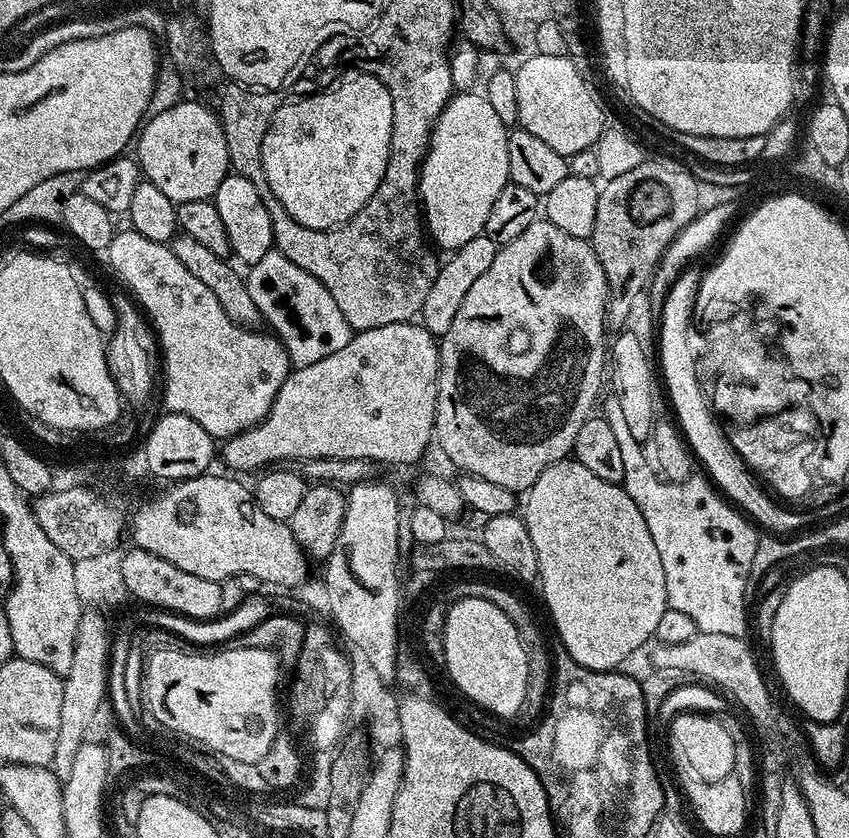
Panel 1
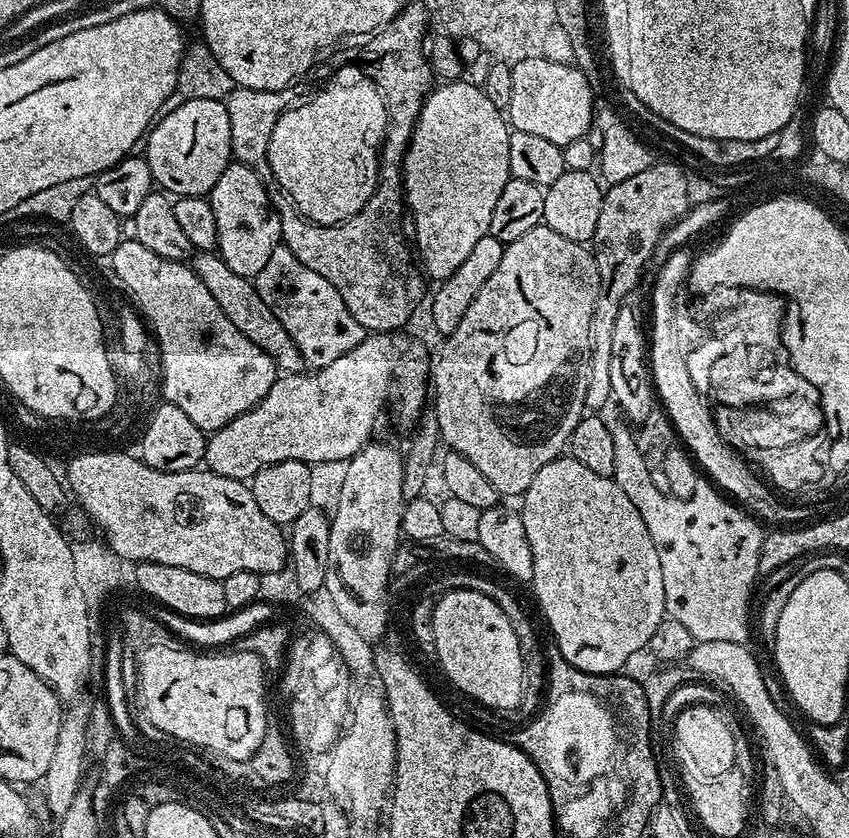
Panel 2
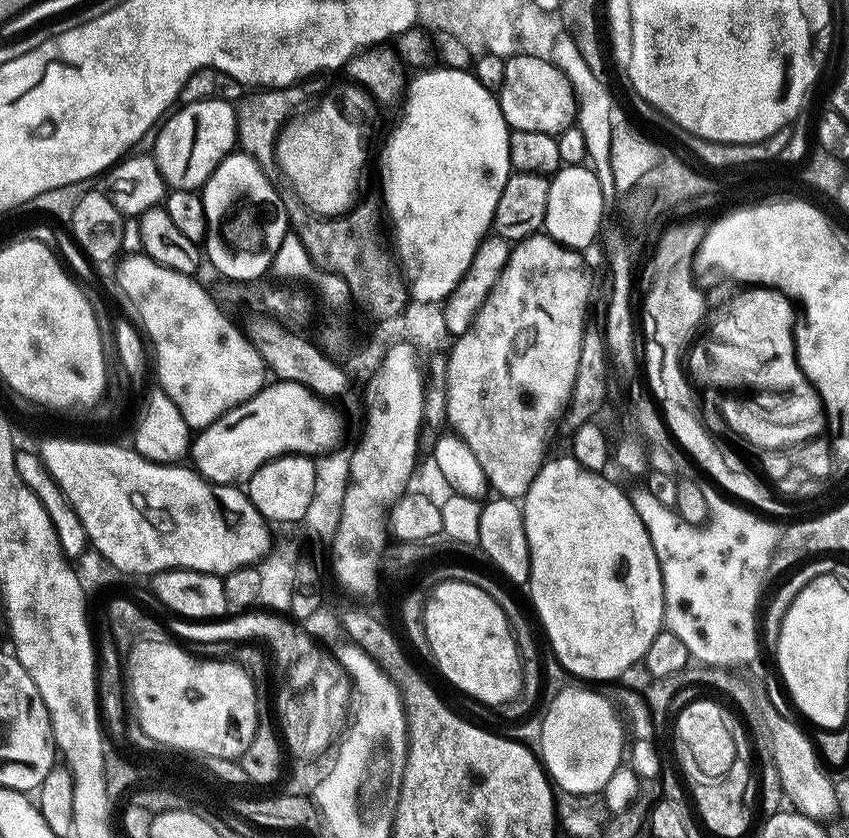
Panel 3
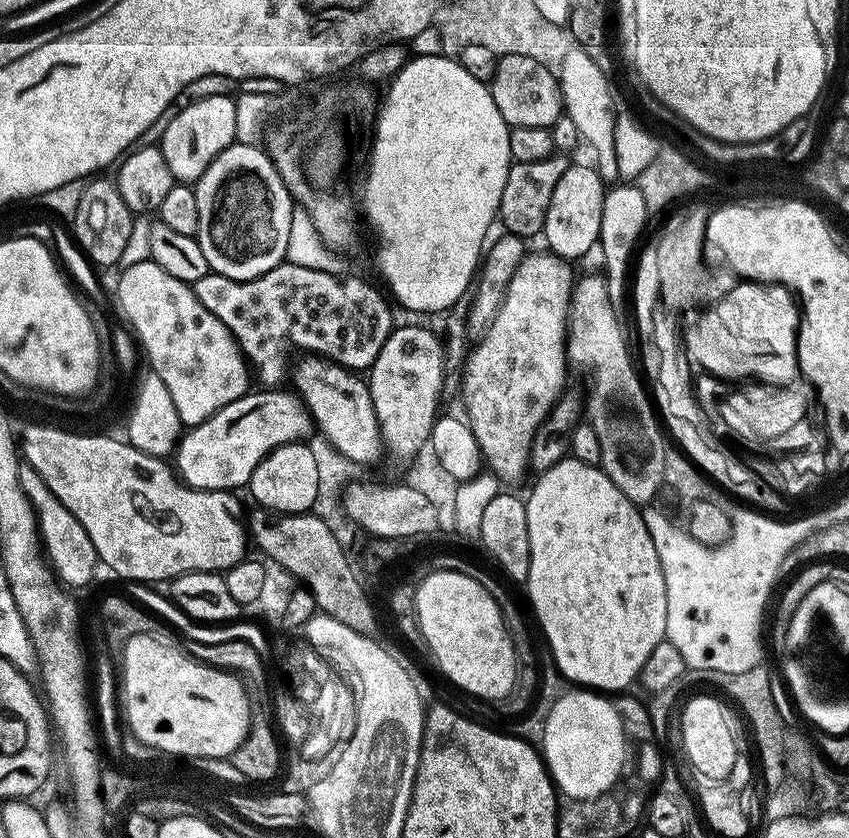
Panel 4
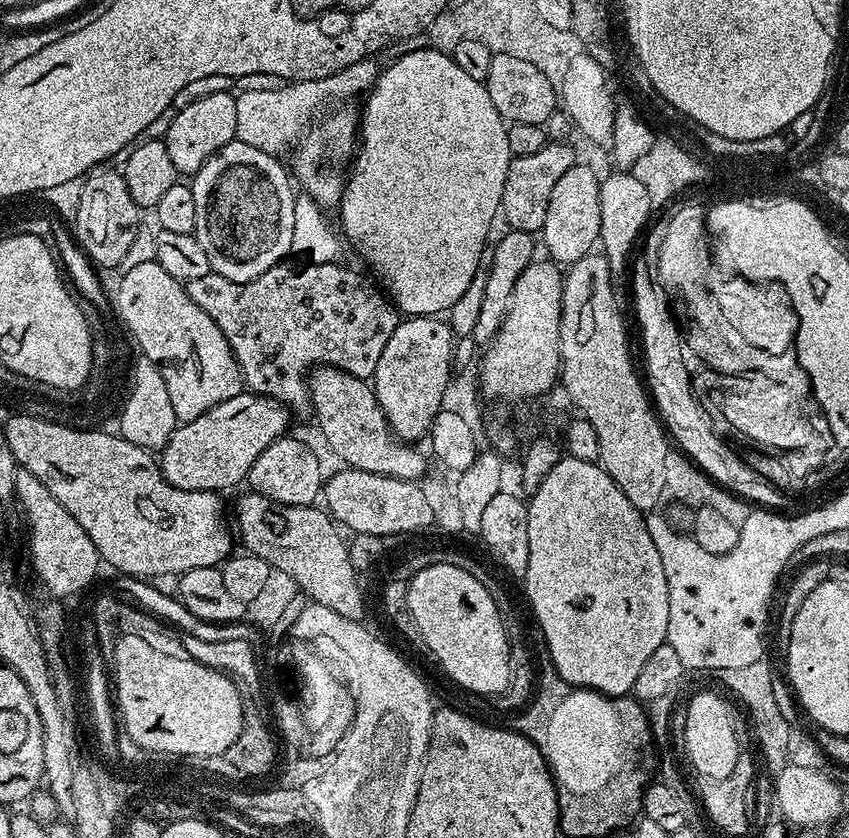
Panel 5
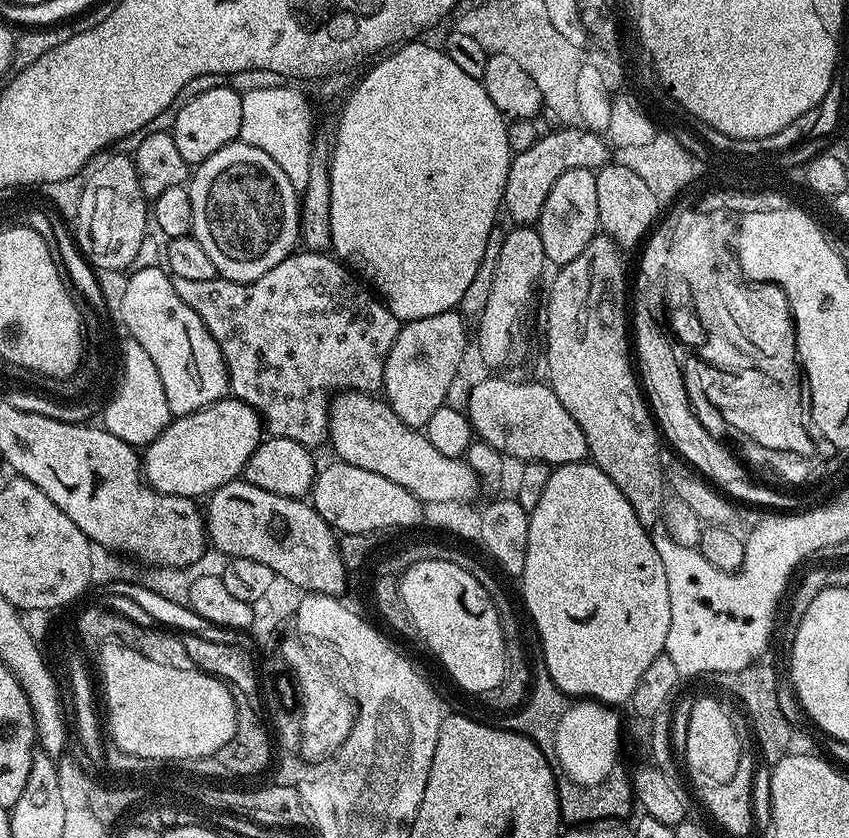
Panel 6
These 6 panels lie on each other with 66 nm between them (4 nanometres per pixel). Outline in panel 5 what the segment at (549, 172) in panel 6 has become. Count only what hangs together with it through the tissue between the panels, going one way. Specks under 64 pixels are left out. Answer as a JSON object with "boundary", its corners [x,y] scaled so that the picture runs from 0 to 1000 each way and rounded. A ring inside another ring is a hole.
{"boundary":[[[647,169],[634,184],[603,186],[596,203],[596,217],[591,222],[588,257],[594,258],[597,271],[605,277],[635,278],[643,265],[643,246],[648,246],[648,232],[653,217],[681,195],[678,181],[669,172]]]}

